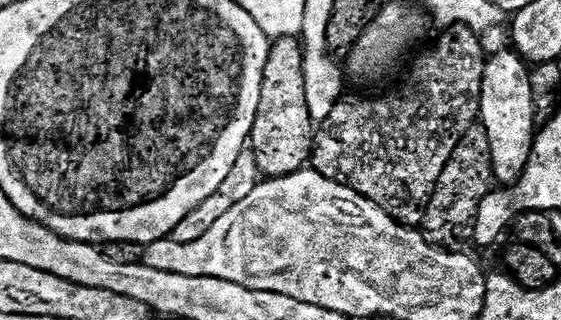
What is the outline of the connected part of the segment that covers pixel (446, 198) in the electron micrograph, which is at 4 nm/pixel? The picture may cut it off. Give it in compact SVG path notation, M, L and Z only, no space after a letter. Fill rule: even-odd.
M477 122L470 126L470 130L466 130L466 134L460 136L458 146L454 146L454 154L450 154L450 162L446 162L438 178L434 194L424 209L424 239L437 248L463 249L463 244L472 240L478 206L493 188L490 139L483 125Z

